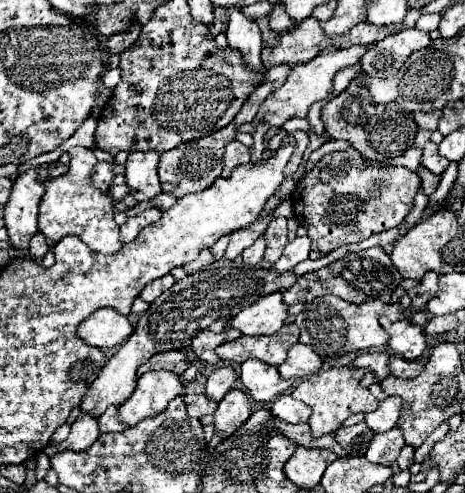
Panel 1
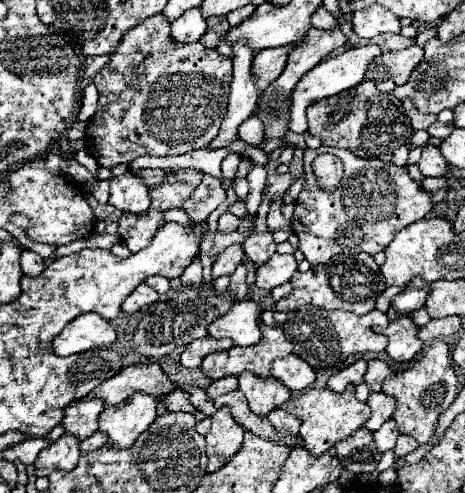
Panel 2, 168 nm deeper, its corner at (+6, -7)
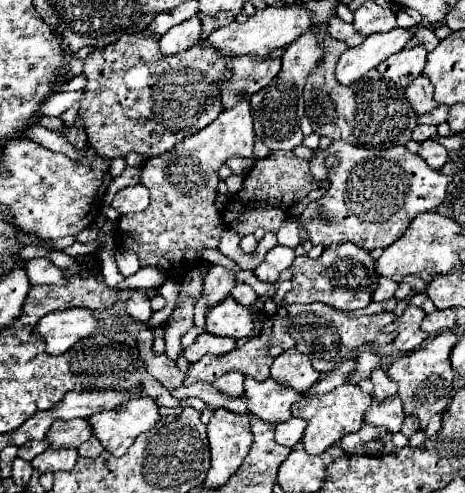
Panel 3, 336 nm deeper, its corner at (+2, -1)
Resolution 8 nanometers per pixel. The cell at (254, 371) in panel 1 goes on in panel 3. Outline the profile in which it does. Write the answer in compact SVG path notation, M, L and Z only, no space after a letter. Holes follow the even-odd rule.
M246 378L244 390L246 390L244 396L248 400L250 414L272 424L290 420L292 418L290 406L300 398L304 398L296 390L288 390L286 386L280 386L280 382L276 382L274 378L268 378L262 382Z

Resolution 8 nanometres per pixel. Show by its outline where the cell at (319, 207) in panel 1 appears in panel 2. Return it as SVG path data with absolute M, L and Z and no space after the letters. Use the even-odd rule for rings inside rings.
M320 146L320 148L309 149L306 148L303 153L303 169L306 172L306 186L302 188L302 192L300 192L300 196L298 196L298 200L296 200L296 208L294 208L294 216L292 216L292 230L296 232L296 236L298 236L298 240L300 240L300 250L304 252L304 258L312 264L312 266L318 266L318 264L326 264L332 256L336 256L336 254L360 254L360 252L368 252L368 254L376 254L376 252L382 252L392 240L394 240L394 236L402 230L402 228L406 228L406 226L410 226L410 224L414 224L414 222L418 222L418 220L422 220L430 210L432 210L432 202L430 202L430 194L426 194L410 176L408 176L408 170L406 168L398 168L398 166L394 166L394 164L384 164L384 162L380 162L380 160L376 160L376 158L358 158L358 156L354 156L350 150L328 147L328 146ZM320 154L331 154L334 156L338 156L342 162L344 162L344 178L346 178L346 186L340 186L340 188L336 188L334 192L326 192L326 190L322 190L320 186L318 186L318 180L316 180L316 176L314 176L314 172L310 167L314 159Z

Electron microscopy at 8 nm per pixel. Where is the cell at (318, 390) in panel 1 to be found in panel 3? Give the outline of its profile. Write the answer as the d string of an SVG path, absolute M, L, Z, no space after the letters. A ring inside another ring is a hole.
M342 384L336 390L324 394L324 396L304 396L300 402L296 402L296 406L292 406L292 416L304 418L306 420L306 430L304 430L304 438L302 444L306 448L308 454L320 454L326 448L334 446L336 442L340 442L340 438L348 432L358 432L362 422L364 422L364 412L370 406L372 396L362 392L358 384Z

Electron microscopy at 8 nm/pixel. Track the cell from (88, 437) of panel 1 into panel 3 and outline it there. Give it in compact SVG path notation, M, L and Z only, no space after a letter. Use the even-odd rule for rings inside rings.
M48 448L40 456L36 456L30 464L40 474L44 474L44 472L56 472L56 470L72 470L76 460L78 460L78 454L74 448L60 448L60 450Z

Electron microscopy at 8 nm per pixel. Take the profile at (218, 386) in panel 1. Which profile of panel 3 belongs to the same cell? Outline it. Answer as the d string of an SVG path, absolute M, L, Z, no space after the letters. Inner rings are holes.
M232 372L232 374L224 374L224 376L220 376L212 386L214 386L218 392L222 392L224 396L238 398L238 396L244 394L244 386L242 386L242 382L244 382L244 374L236 374L236 372Z

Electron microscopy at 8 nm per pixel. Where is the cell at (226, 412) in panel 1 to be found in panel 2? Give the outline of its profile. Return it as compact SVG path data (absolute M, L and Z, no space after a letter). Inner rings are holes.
M222 406L212 416L212 428L206 434L208 472L220 470L238 450L244 438L244 428L232 418L230 408Z

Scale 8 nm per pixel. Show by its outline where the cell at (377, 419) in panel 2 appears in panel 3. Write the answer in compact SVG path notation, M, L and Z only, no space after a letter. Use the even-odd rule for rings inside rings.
M374 368L370 380L374 382L374 396L378 400L386 400L396 394L396 384L388 378L388 374L382 368Z

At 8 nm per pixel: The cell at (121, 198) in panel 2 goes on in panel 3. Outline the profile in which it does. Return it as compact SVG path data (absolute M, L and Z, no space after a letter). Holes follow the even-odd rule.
M142 184L128 186L120 192L116 192L112 200L112 208L118 210L120 214L130 214L130 212L142 212L150 204L150 192Z

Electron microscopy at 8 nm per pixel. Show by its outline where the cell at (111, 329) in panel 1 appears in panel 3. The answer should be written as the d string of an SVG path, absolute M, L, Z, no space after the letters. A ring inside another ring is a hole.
M68 308L50 312L36 324L36 334L46 342L46 352L56 356L64 354L80 338L96 332L98 320L88 308Z

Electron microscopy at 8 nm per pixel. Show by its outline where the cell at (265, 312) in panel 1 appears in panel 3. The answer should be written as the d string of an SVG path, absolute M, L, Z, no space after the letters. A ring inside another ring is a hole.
M228 296L206 316L206 332L218 336L246 338L252 334L252 312Z

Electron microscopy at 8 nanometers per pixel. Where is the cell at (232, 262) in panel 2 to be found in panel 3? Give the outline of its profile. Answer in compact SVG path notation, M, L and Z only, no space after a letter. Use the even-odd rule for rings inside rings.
M210 266L206 278L204 278L204 294L206 294L206 308L212 308L220 304L226 296L230 296L230 290L234 288L236 280L230 270L224 266Z

